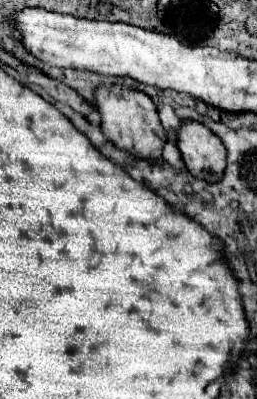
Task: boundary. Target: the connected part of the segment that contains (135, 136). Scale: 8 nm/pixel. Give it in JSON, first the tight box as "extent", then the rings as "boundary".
{"extent":[94,85,166,161],"boundary":[[[108,85],[108,87],[96,87],[94,91],[96,99],[96,111],[100,113],[100,127],[102,133],[120,149],[130,151],[132,155],[140,155],[150,161],[162,159],[162,147],[166,143],[166,131],[158,119],[156,105],[152,99],[136,91],[132,87],[118,87],[118,85]]]}

